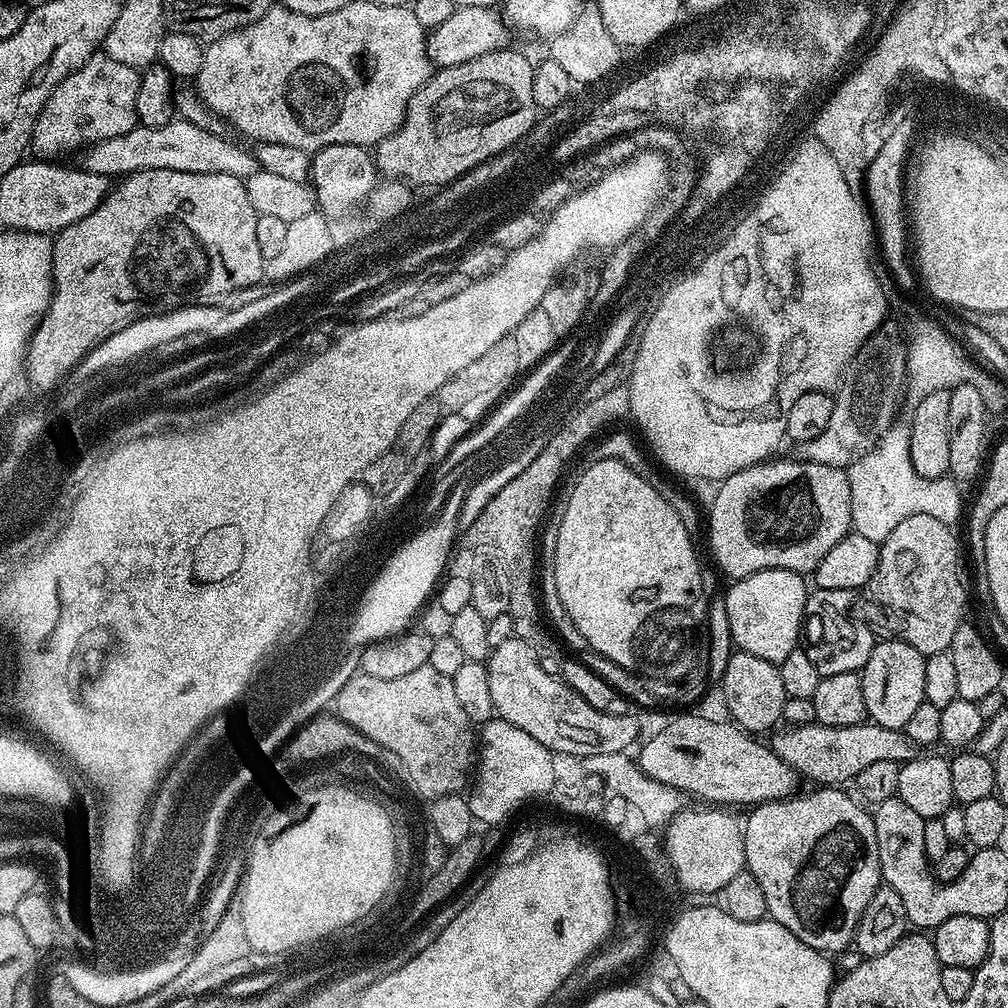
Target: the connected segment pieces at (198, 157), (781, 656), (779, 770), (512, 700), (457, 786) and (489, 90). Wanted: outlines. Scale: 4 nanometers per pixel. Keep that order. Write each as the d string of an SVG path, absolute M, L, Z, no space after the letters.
M173 118L166 126L138 126L134 130L126 130L126 134L118 134L118 138L106 138L97 144L87 145L78 164L87 172L109 178L123 178L129 172L165 168L190 174L230 174L247 181L258 171L255 151L248 149L247 152L242 145L218 133L210 128L194 126L194 122Z
M758 570L758 574L750 574L741 580L732 580L729 583L728 593L724 596L724 616L728 619L728 632L732 635L732 640L736 643L735 647L746 654L754 654L758 658L766 658L766 662L779 666L782 662L786 662L786 658L801 643L802 625L804 623L804 607L808 601L810 591L809 585L804 585L805 577L794 570Z
M704 716L674 717L665 728L658 729L648 741L645 739L639 745L641 748L638 763L641 770L650 778L676 788L685 797L697 796L700 802L707 802L712 806L755 806L765 804L767 800L785 800L793 795L797 791L796 771L786 762L782 762L782 758L778 758L767 743L758 741L761 739L753 733L744 731L734 722L724 720L707 720Z
M509 638L493 647L486 665L490 695L499 719L518 726L518 730L526 730L530 738L542 742L549 752L561 752L564 756L577 758L627 753L631 744L635 745L641 739L638 717L628 712L595 709L560 679L555 671L547 672L540 663L542 660L538 653L521 640Z
M425 666L391 682L360 684L360 680L359 675L351 676L336 692L335 715L369 736L385 753L393 752L408 775L409 786L422 799L435 802L463 793L478 752L478 732L458 702L452 677Z
M505 46L497 50L497 52L482 54L478 58L470 58L458 66L450 66L449 68L433 71L432 77L416 91L414 98L410 98L404 120L398 126L398 130L394 130L394 134L382 138L382 142L375 145L374 159L377 173L384 178L403 178L412 186L421 186L420 184L434 184L433 186L448 185L460 177L467 177L471 173L472 168L479 166L480 163L486 162L500 152L506 151L508 147L518 142L524 134L531 132L537 123L535 120L536 115L538 115L538 109L534 102L534 78L532 77L534 64L533 61L528 61L522 53L511 52L510 49L511 47Z

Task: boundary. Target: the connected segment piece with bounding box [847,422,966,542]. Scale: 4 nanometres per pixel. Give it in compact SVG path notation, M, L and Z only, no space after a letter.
M894 423L886 436L888 440L900 439L900 444L881 442L847 469L854 531L862 534L862 538L877 542L887 540L895 537L895 532L901 531L904 519L914 514L930 514L930 518L938 518L938 522L955 525L955 520L959 516L961 519L966 508L966 500L964 504L960 497L961 485L952 478L923 480L918 470L914 470L914 462L910 462L910 446L904 442L908 439L907 423Z

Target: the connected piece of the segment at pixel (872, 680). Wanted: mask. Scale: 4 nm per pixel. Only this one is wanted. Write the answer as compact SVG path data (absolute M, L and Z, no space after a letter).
M881 639L872 647L870 658L860 672L868 720L878 726L901 730L906 726L906 721L914 715L914 710L918 710L918 706L926 702L925 653L917 645L904 640Z

